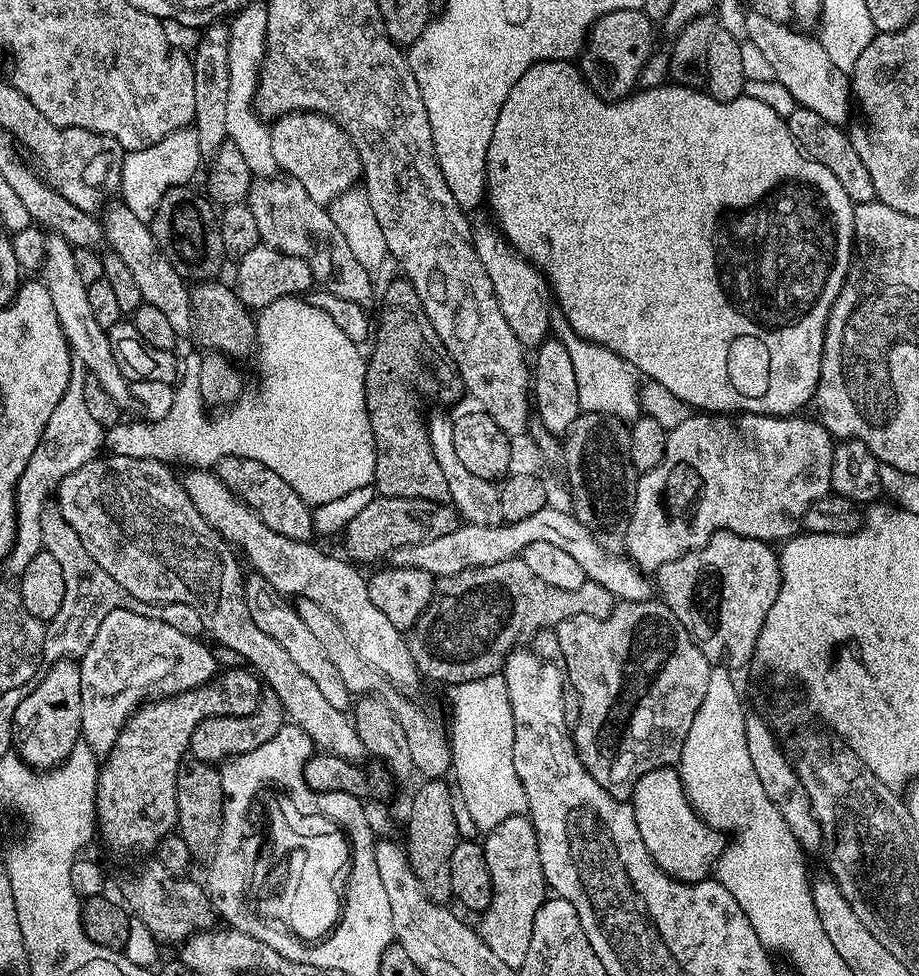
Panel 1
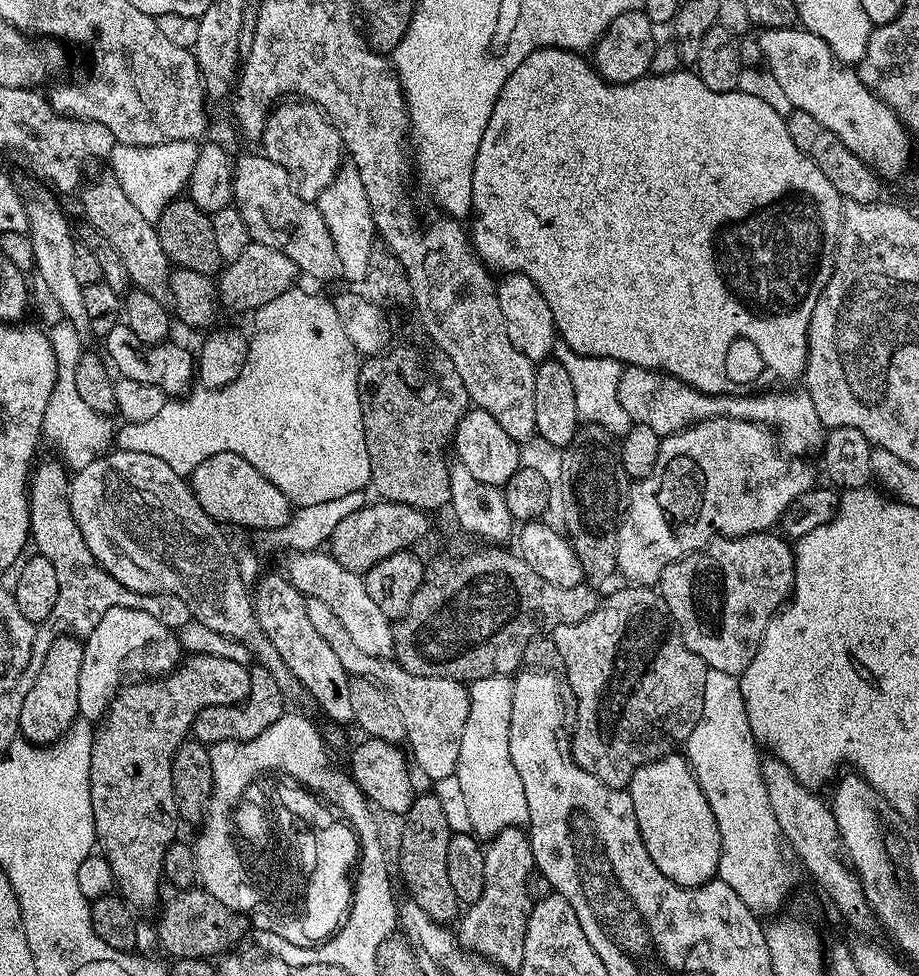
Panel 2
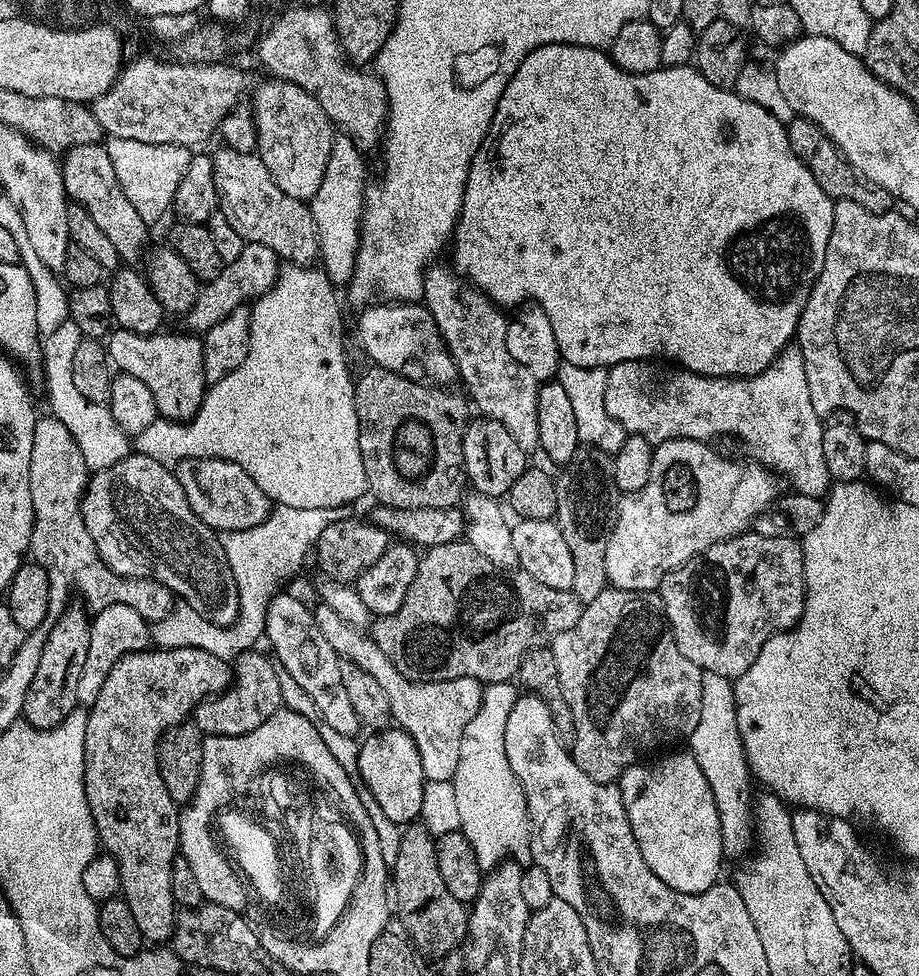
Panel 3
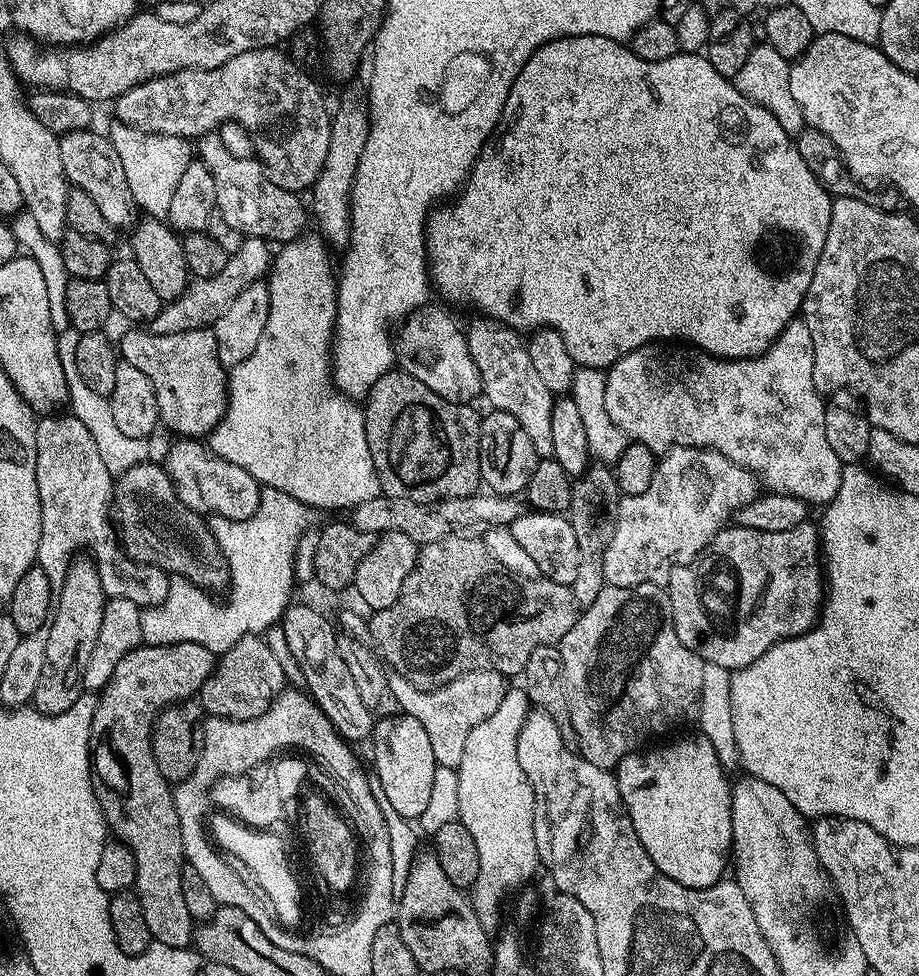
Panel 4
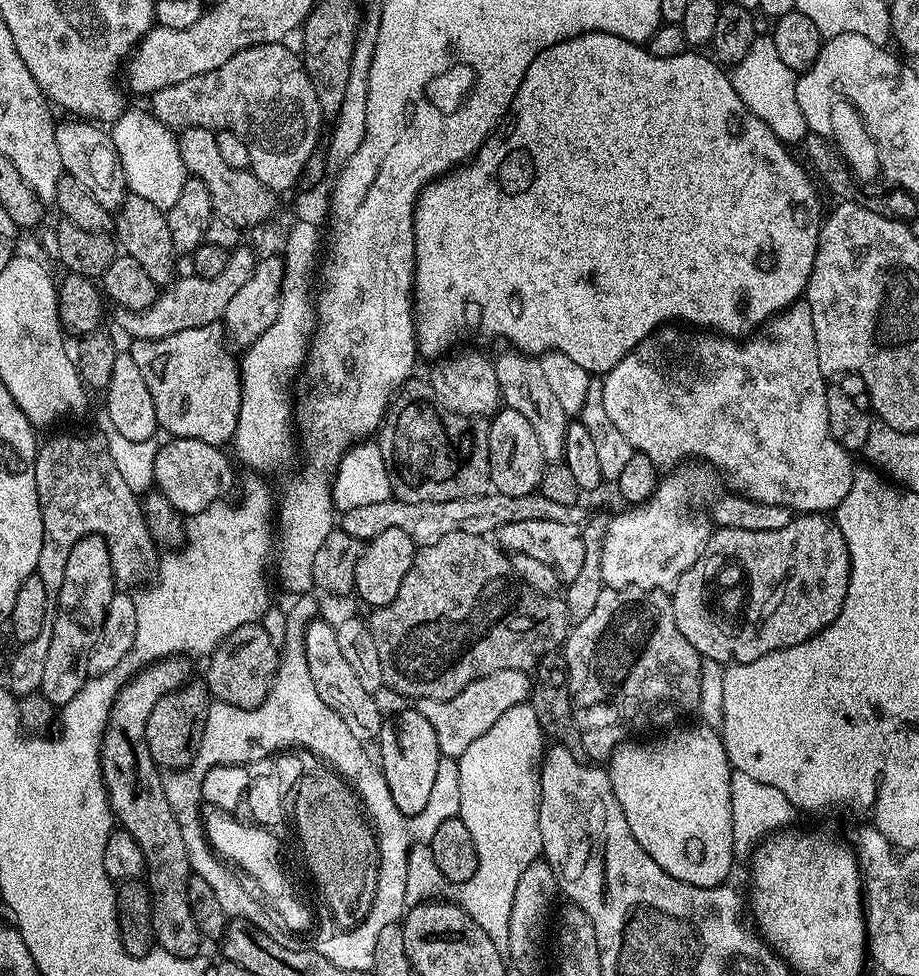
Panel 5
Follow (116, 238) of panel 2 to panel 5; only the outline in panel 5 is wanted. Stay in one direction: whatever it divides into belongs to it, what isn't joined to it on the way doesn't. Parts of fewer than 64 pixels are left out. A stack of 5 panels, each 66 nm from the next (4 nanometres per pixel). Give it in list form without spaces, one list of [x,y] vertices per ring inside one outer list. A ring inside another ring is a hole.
[[[66,118],[56,126],[58,138],[58,158],[62,162],[64,172],[74,178],[74,182],[82,182],[94,198],[106,211],[115,213],[124,197],[129,195],[128,186],[124,182],[124,171],[118,158],[118,150],[112,141],[112,133],[107,127],[87,118]]]

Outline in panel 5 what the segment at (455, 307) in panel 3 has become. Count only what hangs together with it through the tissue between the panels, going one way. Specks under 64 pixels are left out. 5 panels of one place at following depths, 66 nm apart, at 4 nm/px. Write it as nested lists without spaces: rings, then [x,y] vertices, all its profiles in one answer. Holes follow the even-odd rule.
[[[508,351],[494,360],[503,407],[518,410],[518,414],[522,414],[522,418],[526,418],[526,422],[534,426],[534,434],[538,434],[538,446],[542,446],[545,461],[563,461],[566,426],[570,417],[562,410],[562,405],[555,400],[550,385],[542,374],[539,359],[532,354]]]

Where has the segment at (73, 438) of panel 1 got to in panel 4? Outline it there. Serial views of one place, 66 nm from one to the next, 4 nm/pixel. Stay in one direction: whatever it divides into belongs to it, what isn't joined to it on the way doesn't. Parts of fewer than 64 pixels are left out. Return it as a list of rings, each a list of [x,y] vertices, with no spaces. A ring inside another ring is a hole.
[[[68,327],[65,332],[59,333],[56,345],[60,361],[64,367],[64,373],[68,375],[68,398],[67,403],[72,404],[71,415],[77,416],[82,423],[87,424],[92,431],[94,446],[98,446],[98,454],[102,454],[102,462],[106,462],[108,469],[119,474],[130,470],[136,464],[143,464],[149,459],[148,440],[130,438],[127,434],[122,434],[122,430],[114,423],[114,410],[109,397],[97,394],[95,390],[90,390],[86,382],[82,382],[82,374],[78,374],[78,366],[74,362],[74,350],[78,350],[78,338],[81,333],[75,328]]]

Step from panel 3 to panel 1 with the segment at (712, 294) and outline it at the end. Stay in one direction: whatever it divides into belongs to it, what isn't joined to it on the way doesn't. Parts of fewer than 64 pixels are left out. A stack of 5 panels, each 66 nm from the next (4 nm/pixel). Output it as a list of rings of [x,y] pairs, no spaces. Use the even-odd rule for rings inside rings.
[[[543,60],[534,66],[530,66],[530,70],[526,70],[526,74],[522,74],[522,78],[518,78],[518,82],[514,82],[506,102],[502,102],[502,110],[498,114],[498,122],[494,122],[494,138],[490,138],[490,150],[488,151],[486,204],[487,207],[492,207],[493,218],[491,217],[491,219],[498,225],[501,236],[525,260],[529,260],[544,275],[555,303],[558,308],[558,303],[560,303],[560,308],[564,311],[561,312],[563,319],[568,321],[571,328],[581,338],[592,340],[595,344],[601,344],[610,350],[614,350],[614,354],[626,358],[626,362],[634,365],[640,372],[641,377],[666,386],[666,390],[670,390],[674,394],[674,398],[678,398],[681,402],[687,404],[689,409],[699,410],[704,414],[790,416],[804,410],[800,408],[806,407],[807,404],[809,407],[813,403],[816,394],[820,367],[822,366],[826,322],[828,321],[830,310],[842,290],[844,280],[848,277],[848,269],[852,267],[854,259],[854,237],[852,234],[852,227],[854,226],[852,210],[854,205],[852,199],[846,194],[846,190],[842,190],[842,182],[838,182],[838,178],[834,178],[834,174],[830,174],[830,170],[826,170],[826,166],[822,166],[816,160],[805,156],[801,152],[800,147],[796,145],[796,140],[790,134],[787,119],[774,114],[774,110],[770,110],[770,106],[766,106],[763,102],[758,102],[758,98],[750,98],[743,94],[736,100],[716,100],[713,96],[708,95],[707,91],[700,90],[700,92],[695,92],[694,88],[685,86],[683,83],[667,82],[656,87],[645,87],[643,89],[644,92],[640,92],[641,90],[633,91],[619,100],[604,100],[598,93],[592,91],[592,87],[584,79],[583,72],[580,71],[575,63],[567,60]]]

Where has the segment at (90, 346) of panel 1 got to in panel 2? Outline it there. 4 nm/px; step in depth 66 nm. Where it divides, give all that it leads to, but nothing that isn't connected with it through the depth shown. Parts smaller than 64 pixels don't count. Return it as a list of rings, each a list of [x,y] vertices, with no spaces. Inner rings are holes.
[[[51,191],[40,192],[31,201],[25,203],[26,218],[28,219],[27,236],[30,238],[31,250],[34,252],[34,264],[37,277],[46,282],[50,293],[62,310],[65,319],[82,334],[89,329],[89,314],[86,305],[83,304],[83,285],[78,282],[74,271],[74,250],[76,238],[74,224],[64,217],[60,204],[55,200],[57,197]]]

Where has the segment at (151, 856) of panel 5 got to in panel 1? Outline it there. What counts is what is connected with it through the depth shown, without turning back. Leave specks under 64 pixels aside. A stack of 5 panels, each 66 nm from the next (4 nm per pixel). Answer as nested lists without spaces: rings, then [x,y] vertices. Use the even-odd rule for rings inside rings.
[[[247,667],[224,668],[211,682],[177,696],[161,696],[140,705],[124,724],[114,746],[99,765],[100,777],[96,783],[96,824],[98,832],[112,848],[120,852],[151,853],[162,838],[173,835],[177,827],[176,779],[182,761],[189,755],[188,743],[194,734],[194,726],[211,716],[242,718],[254,714],[260,705],[262,681]]]

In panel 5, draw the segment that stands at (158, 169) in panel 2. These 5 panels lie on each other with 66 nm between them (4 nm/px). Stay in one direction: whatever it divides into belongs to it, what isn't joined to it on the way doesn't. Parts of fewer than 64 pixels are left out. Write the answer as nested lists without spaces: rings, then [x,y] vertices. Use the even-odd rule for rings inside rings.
[[[132,106],[125,107],[124,113],[117,120],[111,121],[110,131],[129,193],[154,202],[154,206],[167,214],[170,206],[178,202],[178,194],[182,194],[186,179],[177,133],[152,115],[151,111],[144,109],[143,112]]]

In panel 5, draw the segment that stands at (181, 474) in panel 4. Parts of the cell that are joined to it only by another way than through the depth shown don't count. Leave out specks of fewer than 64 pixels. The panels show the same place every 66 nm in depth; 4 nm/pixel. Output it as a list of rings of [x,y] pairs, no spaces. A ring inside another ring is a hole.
[[[172,438],[169,444],[161,443],[154,458],[155,487],[185,517],[197,516],[206,506],[221,499],[224,475],[228,472],[228,460],[215,444],[198,442],[194,438]]]

